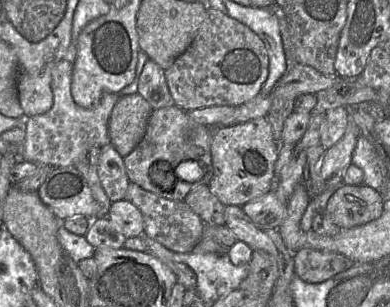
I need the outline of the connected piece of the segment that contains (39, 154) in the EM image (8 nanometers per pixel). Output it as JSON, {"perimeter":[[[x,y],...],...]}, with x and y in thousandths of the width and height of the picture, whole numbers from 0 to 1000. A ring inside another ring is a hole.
{"perimeter":[[[169,192],[154,195],[136,218],[131,248],[136,342],[131,355],[113,371],[59,388],[56,414],[64,427],[64,450],[49,479],[51,521],[131,544],[192,544],[192,531],[203,521],[208,505],[231,482],[262,482],[279,466],[279,381],[292,342],[313,313],[303,303],[282,303],[269,309],[246,349],[233,355],[210,352],[192,336],[182,309],[185,238],[187,205]]]}

